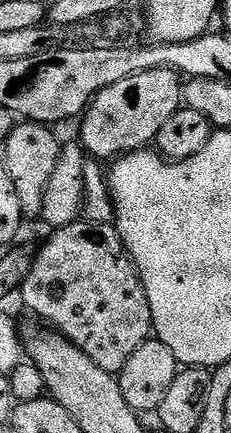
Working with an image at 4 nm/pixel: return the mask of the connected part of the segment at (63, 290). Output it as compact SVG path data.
M79 220L59 226L51 234L54 235L43 246L41 244L21 286L22 302L36 317L43 318L38 320L76 344L76 348L104 368L104 372L117 376L124 364L128 364L128 356L132 356L132 352L151 337L154 324L138 269L113 225Z

